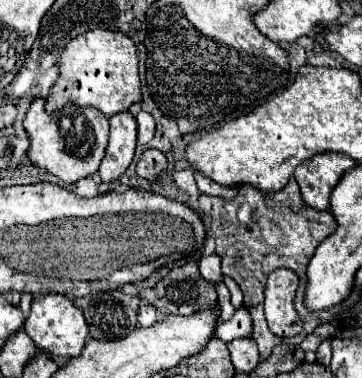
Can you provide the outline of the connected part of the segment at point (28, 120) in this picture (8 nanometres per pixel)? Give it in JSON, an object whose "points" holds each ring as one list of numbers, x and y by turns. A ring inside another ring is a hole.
{"points":[[37,99,31,103,27,115,25,115,25,131,29,131,29,149,27,149,27,157,29,161,35,165,35,167,43,167,47,173,59,177,65,185,73,185,77,183,79,179,85,179,85,177,91,177,99,165,101,165,101,159,105,155,105,149,107,149,107,135,109,135,109,121,107,117,97,111,97,109,79,109,79,113,51,113,47,115,43,111,43,105,45,101,43,99]]}

